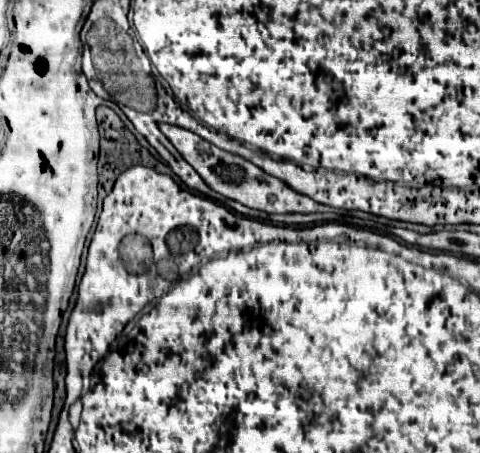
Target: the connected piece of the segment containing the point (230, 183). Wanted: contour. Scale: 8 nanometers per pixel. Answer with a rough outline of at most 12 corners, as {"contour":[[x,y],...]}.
{"contour":[[159,124],[209,188],[269,214],[359,211],[293,192],[245,158]]}

